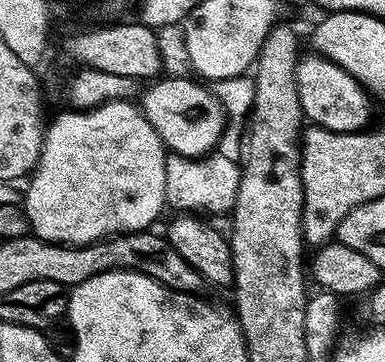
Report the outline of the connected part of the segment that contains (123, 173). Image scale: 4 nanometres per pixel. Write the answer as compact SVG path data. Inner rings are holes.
M118 99L105 102L93 109L82 111L68 111L60 117L50 118L43 135L43 150L39 152L39 161L35 164L30 174L31 186L25 191L25 210L30 225L30 232L42 241L52 241L55 245L88 245L94 241L102 241L117 236L119 233L137 233L147 231L159 217L159 212L165 209L167 196L165 195L165 163L169 153L163 144L163 140L157 135L157 131L149 123L149 119L143 113L138 104L130 105L127 99Z

